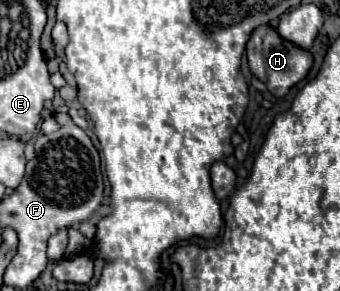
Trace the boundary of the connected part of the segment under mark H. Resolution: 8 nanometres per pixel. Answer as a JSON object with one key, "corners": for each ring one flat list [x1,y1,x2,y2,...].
{"corners":[[271,25,257,27,251,35,245,51,247,51,247,61,249,61,251,73,257,79,261,79,263,83,267,83,267,89,277,97,283,97,293,85,303,81,307,77,311,65,313,65,311,51,305,51,305,49,297,47,295,43,289,43,287,39,281,39,277,29,271,27]]}

